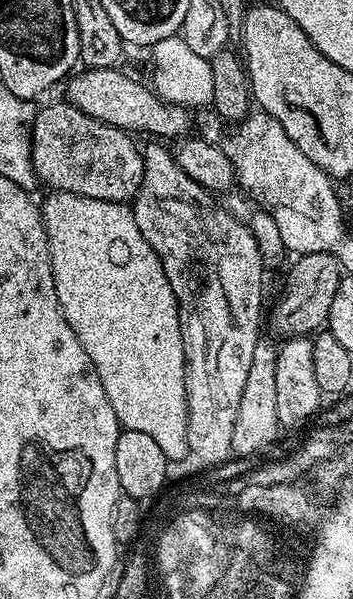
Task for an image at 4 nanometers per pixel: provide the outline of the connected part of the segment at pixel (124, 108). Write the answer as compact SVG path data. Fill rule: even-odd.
M93 67L72 74L65 83L66 102L81 109L81 113L89 113L89 117L128 133L148 131L151 135L164 135L167 139L175 140L192 134L193 115L191 117L192 112L186 106L164 103L146 82L138 83L119 70L115 67Z

